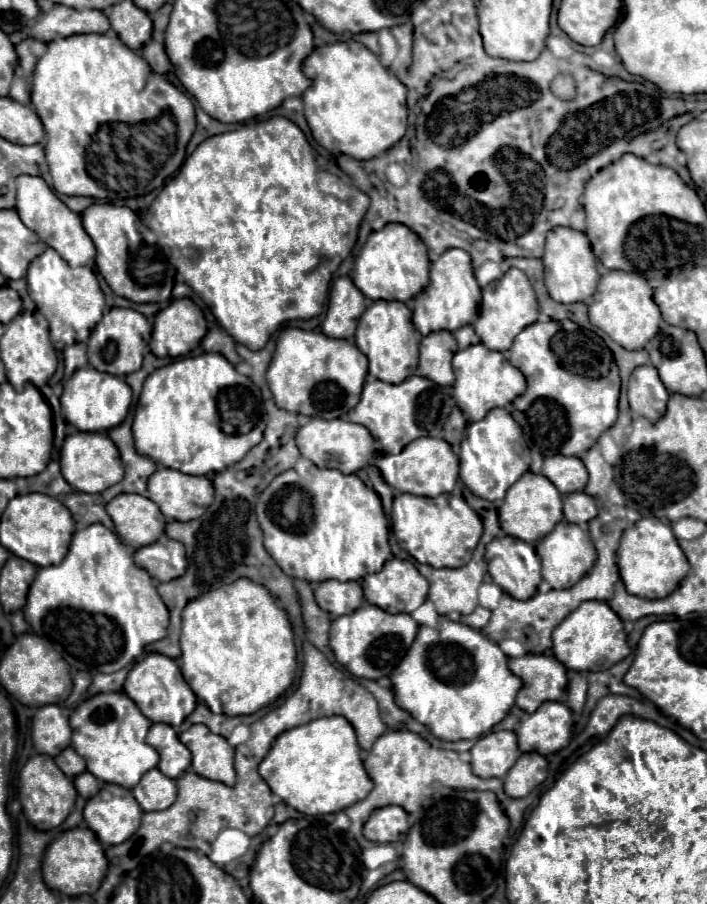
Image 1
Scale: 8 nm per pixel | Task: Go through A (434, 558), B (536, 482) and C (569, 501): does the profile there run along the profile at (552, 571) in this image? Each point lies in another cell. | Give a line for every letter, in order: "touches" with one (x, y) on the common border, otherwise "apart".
A: apart
B: touches (550, 531)
C: touches (575, 523)

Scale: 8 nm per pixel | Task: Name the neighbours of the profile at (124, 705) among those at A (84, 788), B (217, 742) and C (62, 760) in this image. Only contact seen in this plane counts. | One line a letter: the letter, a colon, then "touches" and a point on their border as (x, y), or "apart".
A: touches (94, 775)
B: apart
C: touches (80, 755)

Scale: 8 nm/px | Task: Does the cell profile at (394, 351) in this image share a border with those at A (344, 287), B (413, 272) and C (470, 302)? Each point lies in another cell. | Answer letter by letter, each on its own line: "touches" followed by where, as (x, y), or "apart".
A: touches (358, 320)
B: touches (390, 300)
C: touches (414, 323)

